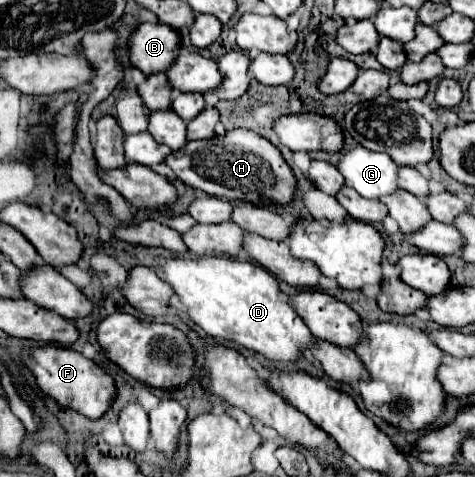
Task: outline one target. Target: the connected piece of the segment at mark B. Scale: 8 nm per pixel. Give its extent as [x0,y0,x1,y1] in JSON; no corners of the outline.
[129,24,179,74]

